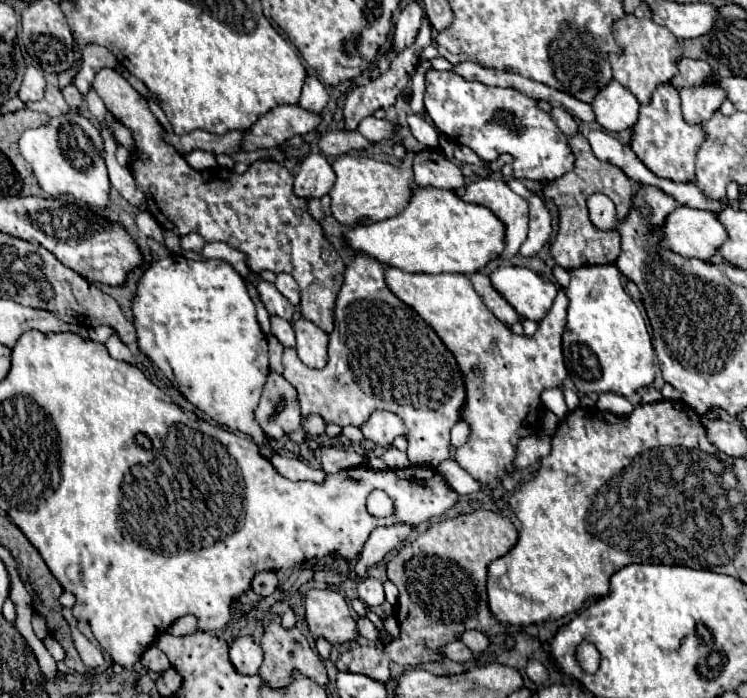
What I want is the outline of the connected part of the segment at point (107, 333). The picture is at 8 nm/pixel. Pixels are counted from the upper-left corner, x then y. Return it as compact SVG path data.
M94 327L88 331L90 333L90 339L96 341L96 343L106 343L106 339L110 339L112 335L116 335L116 329L112 327Z

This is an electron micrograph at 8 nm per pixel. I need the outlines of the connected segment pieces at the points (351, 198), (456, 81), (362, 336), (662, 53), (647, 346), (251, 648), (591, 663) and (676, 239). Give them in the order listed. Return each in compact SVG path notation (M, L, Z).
M356 153L342 155L334 165L336 183L330 191L332 215L342 225L354 225L358 219L382 221L398 215L412 197L412 155L408 155L400 165L380 163Z
M430 69L426 73L426 95L424 95L424 107L428 115L432 117L434 125L456 145L466 145L474 153L478 153L486 161L496 161L498 155L510 153L514 155L512 165L502 167L504 179L530 179L530 181L554 181L568 173L574 167L574 155L566 143L566 135L558 131L556 123L550 119L550 113L540 111L536 101L522 95L514 89L502 89L502 87L488 87L482 83L466 81L454 71L436 71Z
M356 255L354 263L346 267L344 285L338 293L334 309L334 331L328 345L328 363L324 369L312 369L304 365L296 349L284 349L284 377L296 387L302 417L320 415L324 423L336 423L340 427L362 427L374 411L392 411L402 415L408 427L408 459L414 467L436 469L450 457L450 429L460 421L464 403L464 387L458 363L452 353L440 341L440 337L422 321L422 317L402 303L386 285L386 267L366 255Z
M626 15L614 25L614 37L618 45L624 49L622 55L610 55L610 65L614 79L620 81L642 105L650 103L652 91L662 85L672 81L672 77L678 73L676 63L678 63L678 49L676 49L676 37L672 33L658 25L654 19L638 19L636 15Z
M584 265L578 269L570 269L570 285L566 289L570 305L568 305L568 323L564 331L564 361L570 379L576 383L576 389L584 393L584 401L588 403L590 393L618 393L630 397L634 391L652 385L656 367L654 367L654 347L645 320L635 302L624 291L620 281L620 271L616 265Z
M238 637L230 651L232 667L242 675L256 675L258 667L262 665L262 649L254 643L252 637Z
M584 641L576 649L576 657L578 657L578 663L580 667L586 671L586 673L594 673L598 671L600 667L600 655L596 651L596 647L592 643Z
M678 207L676 211L672 211L666 217L666 223L658 235L662 237L662 247L668 247L682 257L696 257L696 259L710 259L728 239L728 231L718 221L718 215L714 215L712 211L698 211L690 207Z

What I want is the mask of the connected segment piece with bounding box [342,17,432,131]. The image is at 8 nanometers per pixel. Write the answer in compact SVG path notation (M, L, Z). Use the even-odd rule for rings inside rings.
M424 17L424 19L422 19L420 33L418 33L414 45L410 45L406 51L398 53L398 55L394 57L394 61L390 63L390 69L388 69L384 75L380 75L378 79L370 81L370 83L364 85L364 87L356 87L356 89L346 97L344 109L342 109L342 119L344 119L344 127L346 127L348 131L356 131L356 129L358 129L358 123L360 123L364 117L374 115L376 109L390 107L390 105L396 103L396 97L406 89L406 85L408 85L408 81L410 81L410 73L414 71L414 67L416 67L416 63L418 63L418 59L420 59L422 49L426 49L430 43L432 43L432 25L430 25L430 21Z

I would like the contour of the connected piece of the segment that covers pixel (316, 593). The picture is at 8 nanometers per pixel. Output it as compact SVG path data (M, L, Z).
M312 589L308 591L306 599L304 599L304 607L308 605L308 611L306 611L306 621L308 621L308 629L310 629L310 635L314 639L326 639L330 641L332 645L342 645L342 643L348 643L348 641L358 641L358 629L356 629L356 623L354 623L354 617L350 615L350 609L346 605L346 601L342 601L342 595L334 589Z

